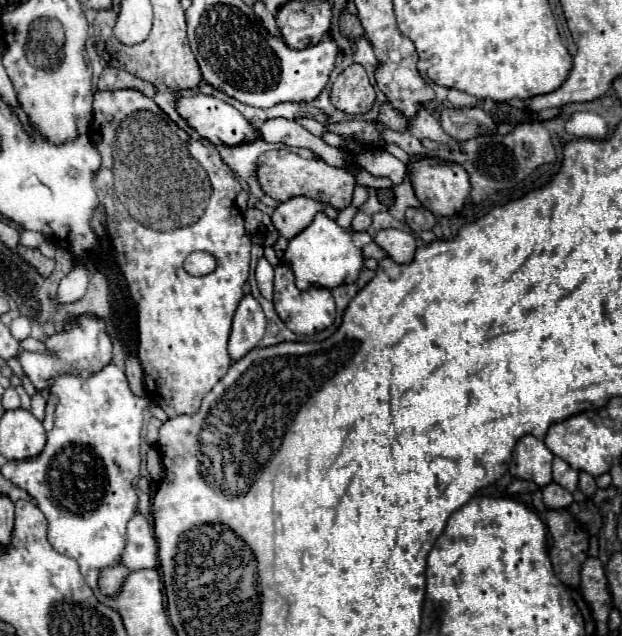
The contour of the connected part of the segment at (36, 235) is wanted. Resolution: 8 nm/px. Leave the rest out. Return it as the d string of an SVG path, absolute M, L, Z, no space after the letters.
M24 230L20 234L20 244L28 246L28 248L38 248L40 244L44 242L44 236L40 232L30 232L30 230Z

